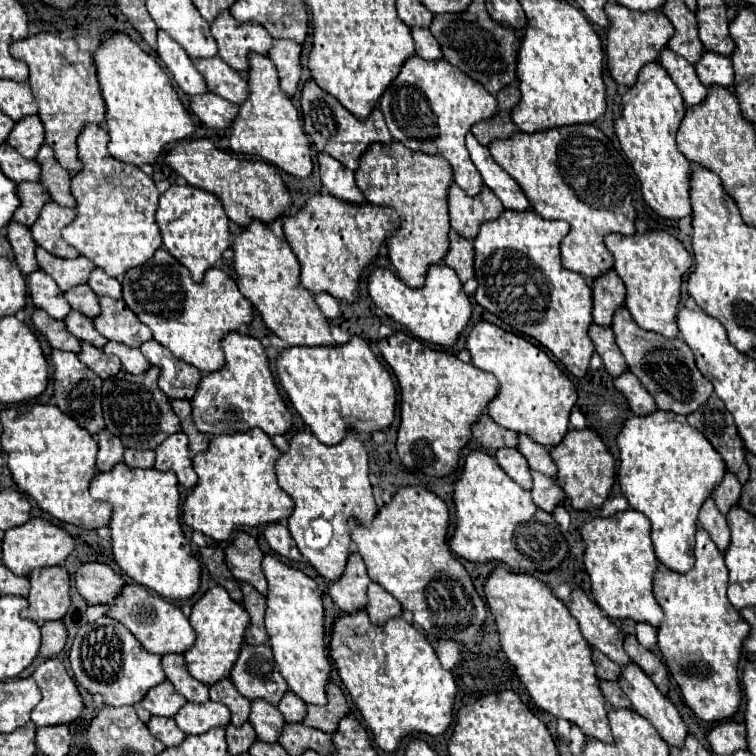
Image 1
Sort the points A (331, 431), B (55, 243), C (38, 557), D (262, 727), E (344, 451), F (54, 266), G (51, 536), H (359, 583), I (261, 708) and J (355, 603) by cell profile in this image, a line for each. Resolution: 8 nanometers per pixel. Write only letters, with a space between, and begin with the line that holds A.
A
B
C G
D I
E
F
H J

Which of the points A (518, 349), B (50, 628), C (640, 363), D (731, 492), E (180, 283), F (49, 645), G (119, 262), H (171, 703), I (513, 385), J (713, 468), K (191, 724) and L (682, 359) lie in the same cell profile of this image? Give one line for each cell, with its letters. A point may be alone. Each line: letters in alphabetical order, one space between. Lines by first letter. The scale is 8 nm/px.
A I
B F
C L
D
E
G
H
J
K

